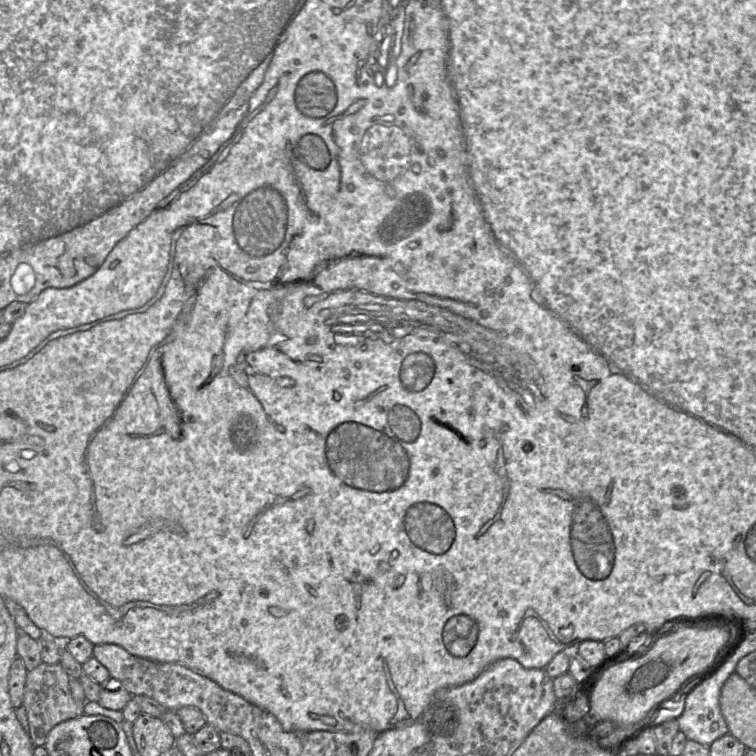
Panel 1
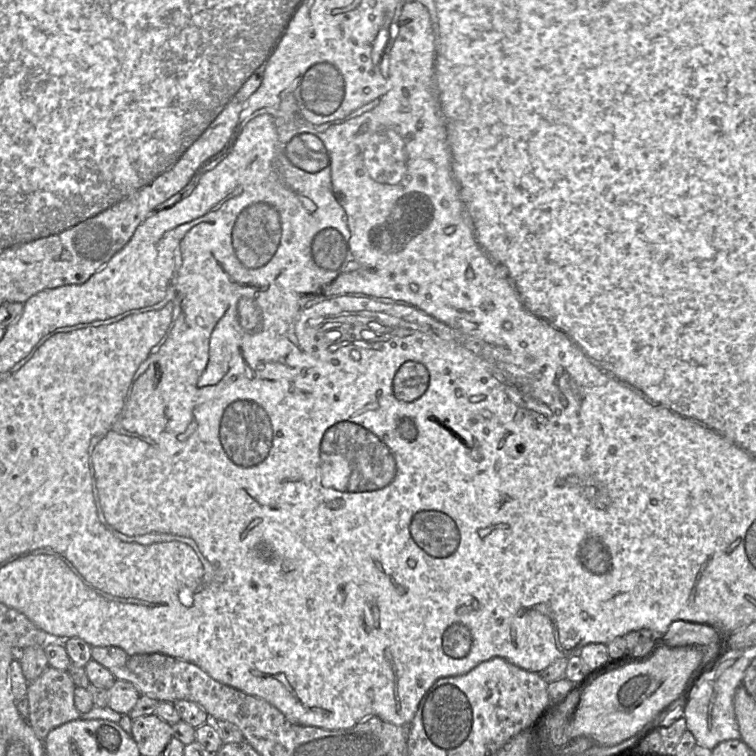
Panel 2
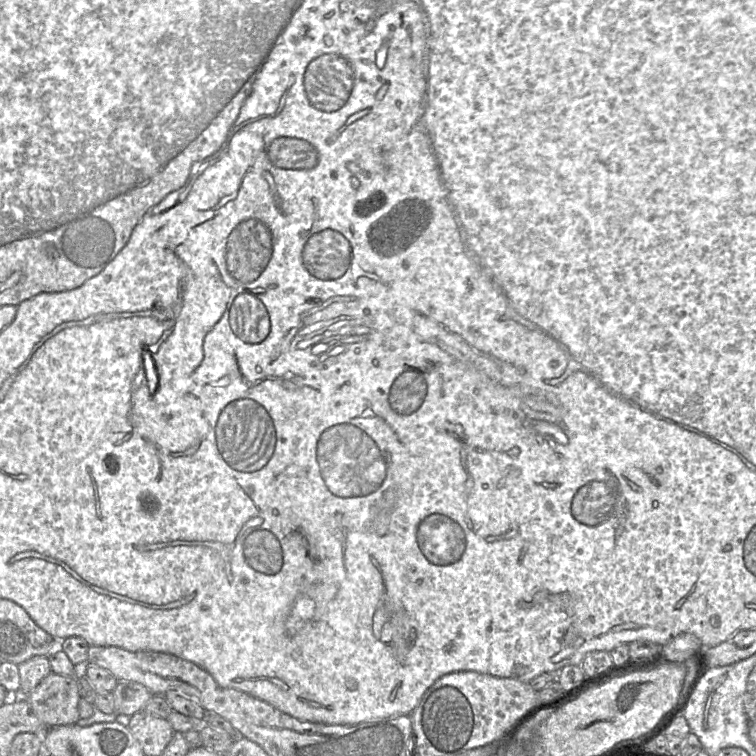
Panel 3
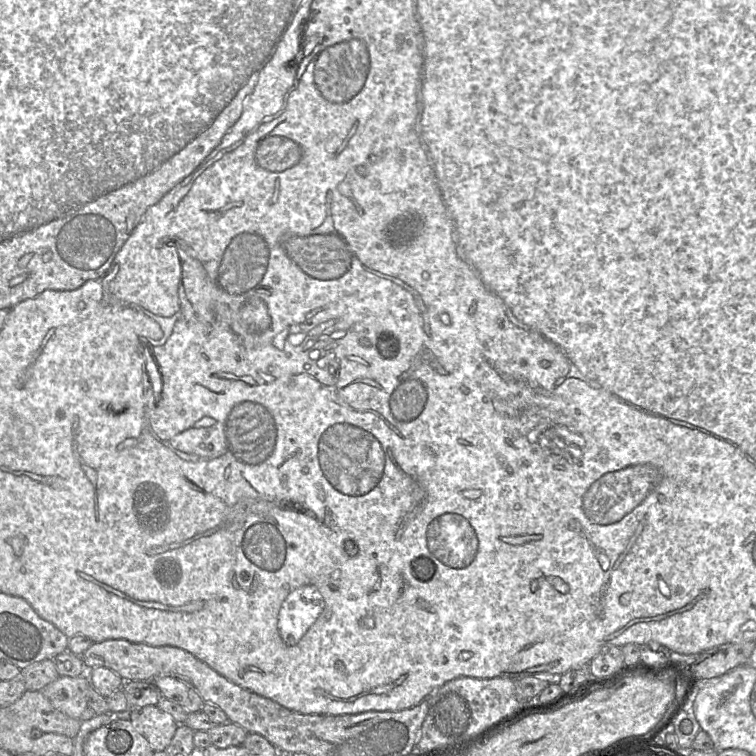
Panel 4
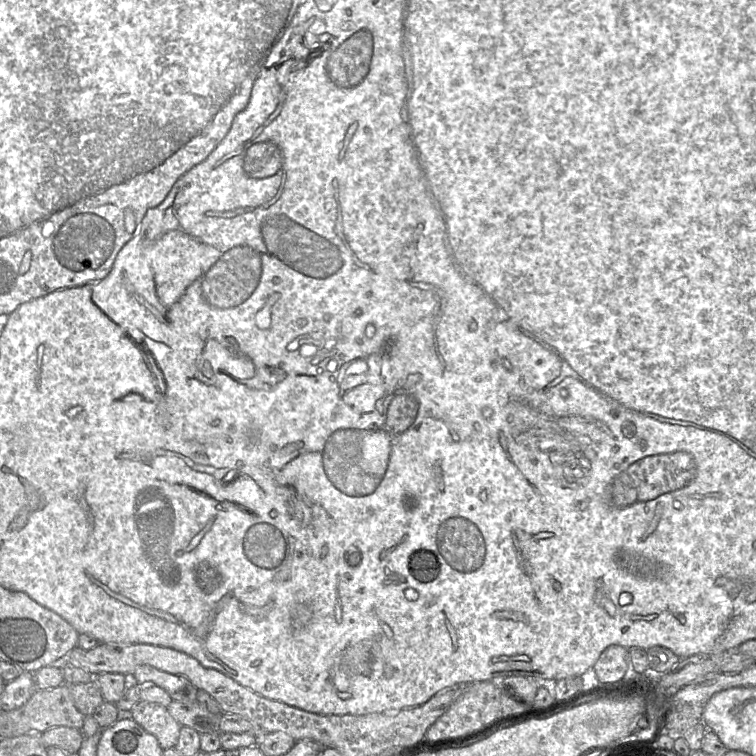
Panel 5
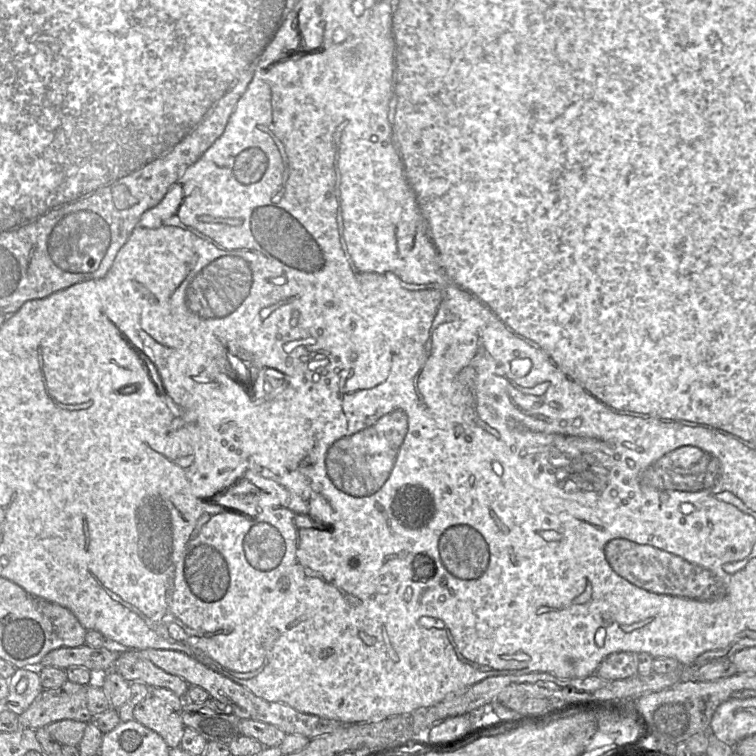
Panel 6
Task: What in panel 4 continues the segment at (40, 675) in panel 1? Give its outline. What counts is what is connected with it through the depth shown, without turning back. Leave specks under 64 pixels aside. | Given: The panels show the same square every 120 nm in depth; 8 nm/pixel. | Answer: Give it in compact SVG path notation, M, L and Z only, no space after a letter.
M86 675L79 677L59 676L41 692L54 708L65 715L79 719L88 707L87 695L91 683Z

